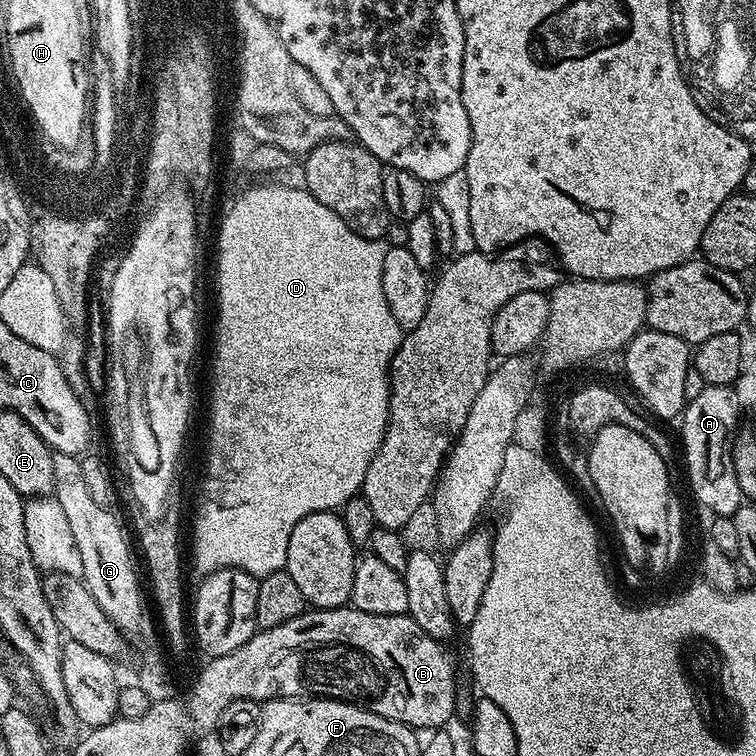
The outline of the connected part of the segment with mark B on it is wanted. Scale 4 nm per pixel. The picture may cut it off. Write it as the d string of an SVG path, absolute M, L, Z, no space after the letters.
M351 604L327 609L330 612L336 612L336 640L358 644L366 648L368 652L372 652L390 672L398 670L397 674L392 676L396 680L396 685L390 685L386 693L371 701L370 707L373 712L388 721L396 721L414 730L421 730L420 728L436 730L447 725L445 723L451 718L456 708L456 676L454 662L441 641L426 634L422 626L414 622L408 613L402 615L371 614L358 610Z

